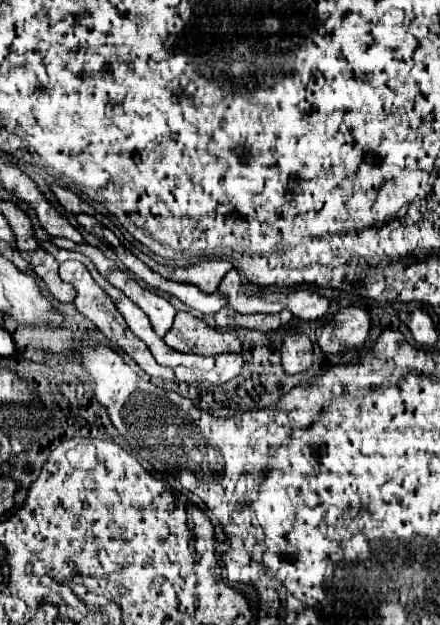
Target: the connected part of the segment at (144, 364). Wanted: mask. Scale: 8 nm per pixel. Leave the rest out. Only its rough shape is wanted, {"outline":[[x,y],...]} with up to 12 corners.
{"outline":[[82,262],[60,264],[76,286],[74,304],[110,342],[118,344],[152,378],[168,368],[132,334],[112,298]]}

